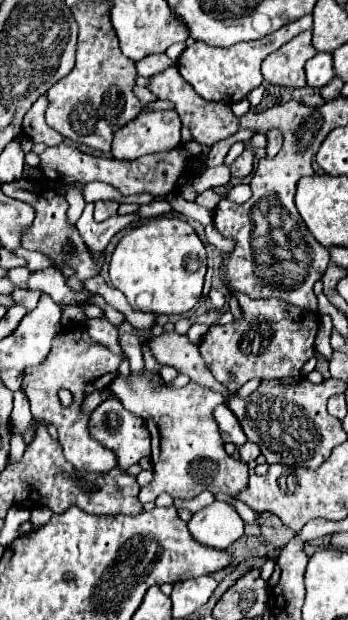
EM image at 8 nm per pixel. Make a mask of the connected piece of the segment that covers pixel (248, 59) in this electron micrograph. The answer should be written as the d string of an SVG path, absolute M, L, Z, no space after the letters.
M303 16L287 26L283 26L281 30L261 38L261 40L249 40L249 42L239 42L235 46L229 48L217 48L217 46L209 46L205 42L193 42L191 46L185 48L185 52L181 54L177 68L181 72L181 76L195 88L195 92L199 96L203 96L205 100L211 102L225 102L225 104L233 104L243 100L249 90L253 90L255 86L263 84L263 76L261 76L261 62L275 50L279 50L283 44L287 44L293 36L311 30L313 28L313 18L311 16Z

